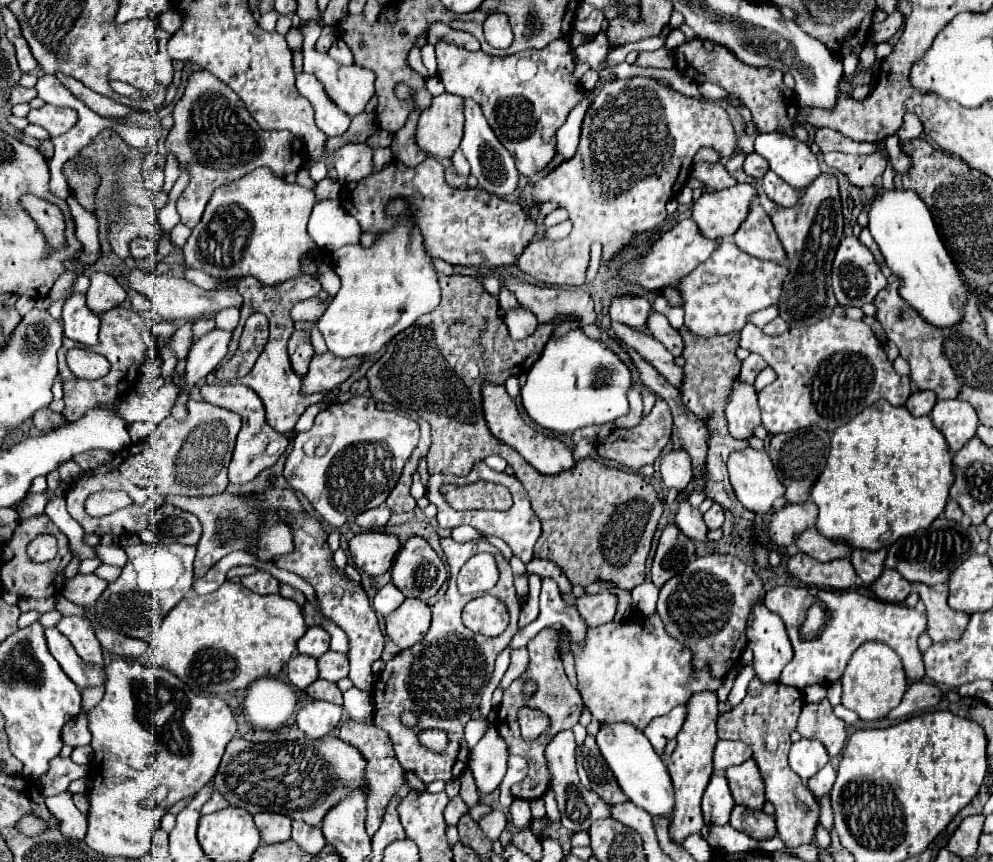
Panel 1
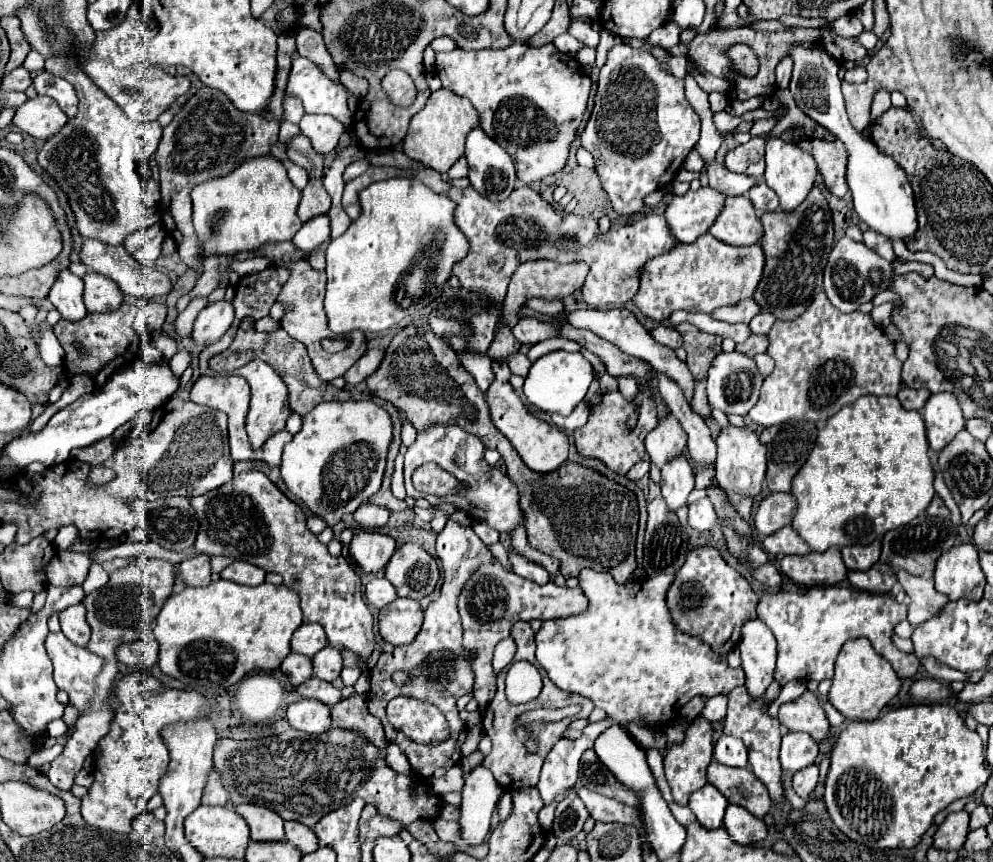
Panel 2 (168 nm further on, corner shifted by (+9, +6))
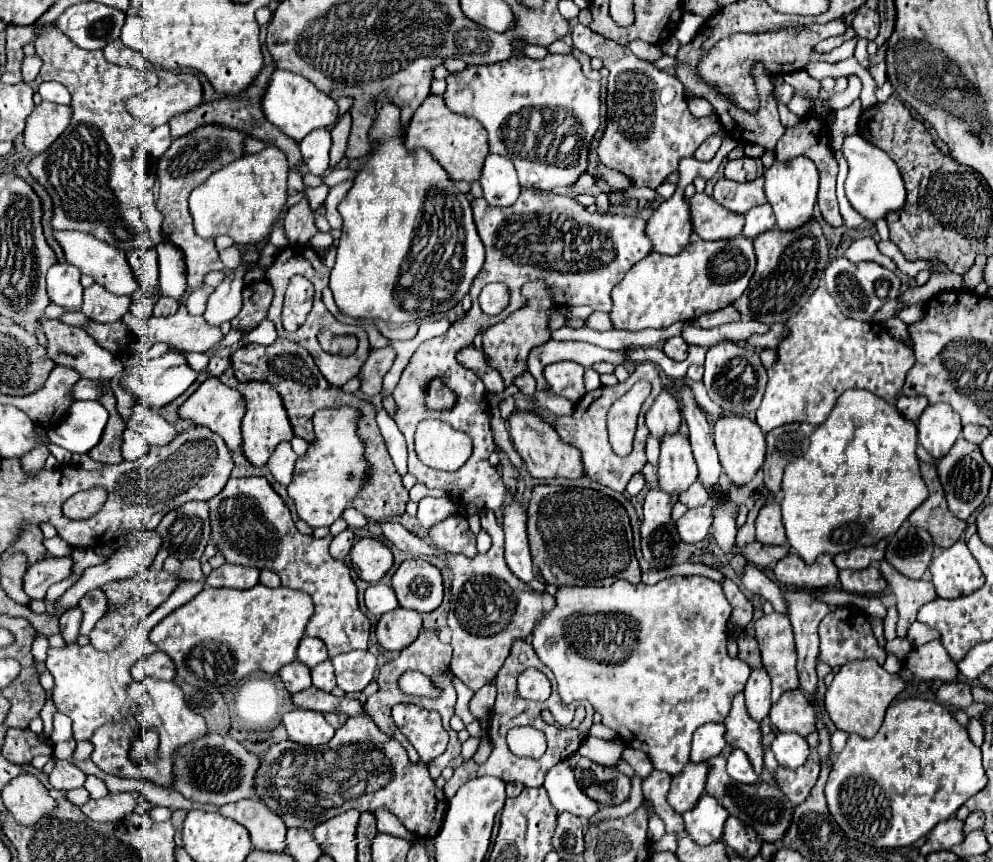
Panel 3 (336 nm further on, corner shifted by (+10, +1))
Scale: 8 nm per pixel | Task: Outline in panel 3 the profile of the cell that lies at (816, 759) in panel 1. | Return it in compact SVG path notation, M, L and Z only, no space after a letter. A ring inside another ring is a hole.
M779 733L771 743L771 751L775 753L779 765L785 769L797 769L809 757L809 745L797 733Z

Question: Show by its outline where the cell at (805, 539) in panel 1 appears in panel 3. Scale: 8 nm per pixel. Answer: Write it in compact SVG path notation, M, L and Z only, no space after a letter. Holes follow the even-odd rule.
M753 541L749 545L745 545L743 555L747 559L747 563L753 563L757 567L769 567L775 565L779 559L783 559L785 555L789 555L789 547L781 547L781 545L763 545L759 541Z

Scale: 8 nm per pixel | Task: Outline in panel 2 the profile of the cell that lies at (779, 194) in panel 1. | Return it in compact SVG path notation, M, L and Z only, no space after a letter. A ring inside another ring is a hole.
M764 182L754 186L748 192L748 198L752 200L752 206L756 210L760 210L760 212L774 212L774 210L778 210L778 196Z

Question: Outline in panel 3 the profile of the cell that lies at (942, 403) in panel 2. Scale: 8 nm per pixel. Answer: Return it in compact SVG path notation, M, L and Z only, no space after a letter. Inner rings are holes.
M945 403L927 405L921 417L917 419L919 443L935 459L941 459L945 453L949 453L949 449L961 435L961 429L961 419Z

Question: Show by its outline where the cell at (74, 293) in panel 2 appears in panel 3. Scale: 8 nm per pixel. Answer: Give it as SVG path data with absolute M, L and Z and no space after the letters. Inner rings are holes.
M55 263L47 273L49 299L69 311L79 311L83 305L83 287L79 283L81 271L69 263Z

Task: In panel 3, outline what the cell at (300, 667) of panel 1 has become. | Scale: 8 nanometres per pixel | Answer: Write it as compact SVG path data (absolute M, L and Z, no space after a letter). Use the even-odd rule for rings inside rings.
M297 659L289 665L285 665L279 671L279 677L285 683L289 693L299 693L299 691L311 687L311 669L307 665L303 665L301 661L297 661Z

